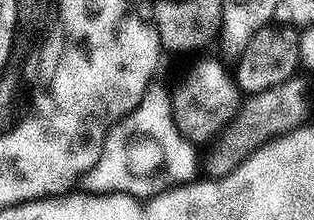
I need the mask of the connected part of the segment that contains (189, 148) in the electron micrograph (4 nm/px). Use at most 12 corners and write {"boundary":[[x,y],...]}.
{"boundary":[[147,86],[79,184],[138,198],[190,183],[170,89]]}

